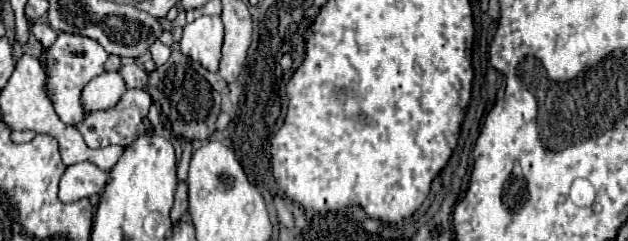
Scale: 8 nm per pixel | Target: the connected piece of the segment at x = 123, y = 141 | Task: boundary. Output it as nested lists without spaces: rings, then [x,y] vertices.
[[[129,89],[129,91],[125,91],[121,101],[113,109],[99,111],[99,113],[89,113],[83,119],[79,131],[81,131],[83,139],[85,139],[85,143],[89,147],[93,147],[93,149],[95,147],[107,147],[107,145],[123,145],[123,147],[127,147],[137,137],[145,135],[145,131],[147,131],[145,129],[145,117],[147,117],[149,107],[151,107],[151,97],[149,97],[149,93],[145,89]]]

